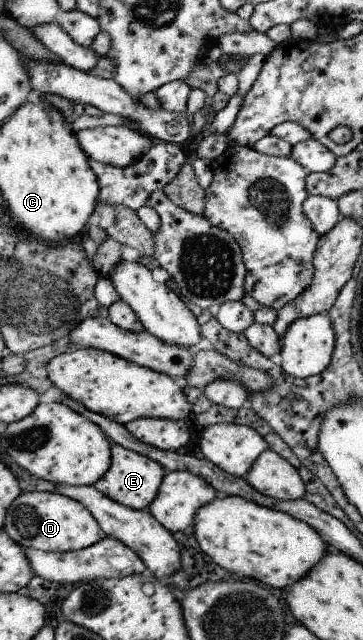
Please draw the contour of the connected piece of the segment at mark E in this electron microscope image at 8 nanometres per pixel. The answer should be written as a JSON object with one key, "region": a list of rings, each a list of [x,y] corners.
{"region":[[[113,444],[110,450],[111,461],[109,469],[93,486],[103,493],[103,495],[110,497],[120,504],[126,505],[128,508],[136,510],[145,509],[157,495],[161,480],[167,472],[157,461],[131,451],[122,445]]]}

